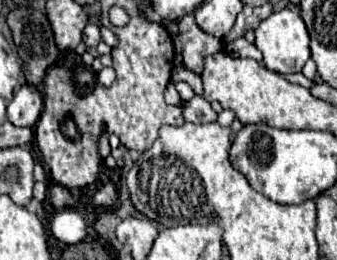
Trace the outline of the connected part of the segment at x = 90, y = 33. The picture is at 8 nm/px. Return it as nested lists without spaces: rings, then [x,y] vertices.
[[[88,23],[88,25],[84,27],[84,31],[82,31],[82,41],[84,41],[86,47],[94,49],[94,47],[100,43],[100,29],[98,29],[98,25]]]

